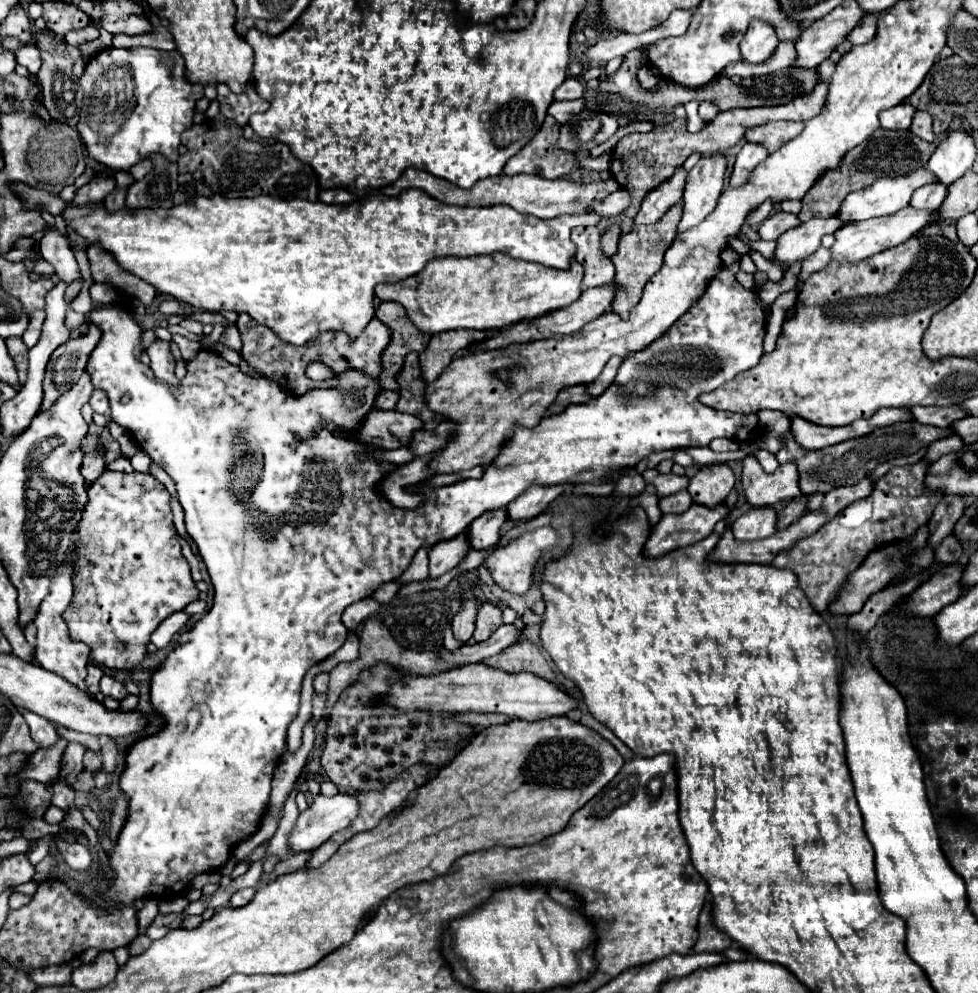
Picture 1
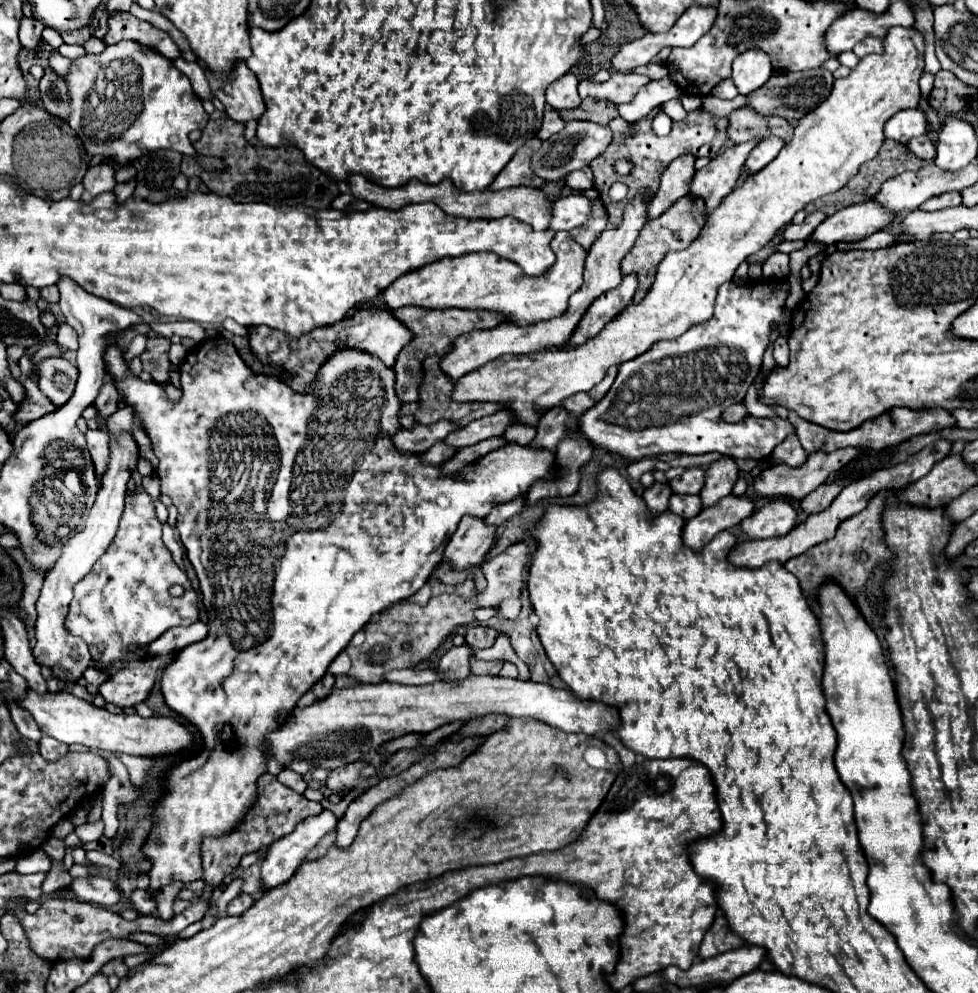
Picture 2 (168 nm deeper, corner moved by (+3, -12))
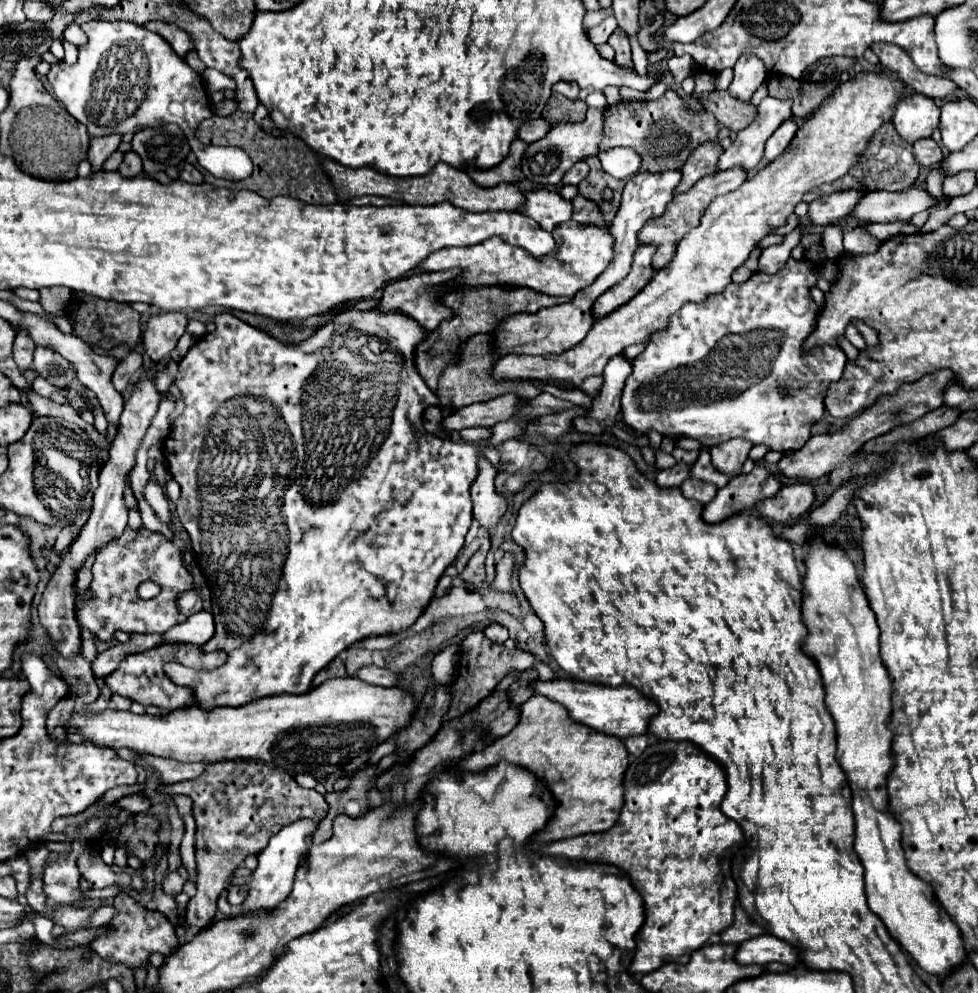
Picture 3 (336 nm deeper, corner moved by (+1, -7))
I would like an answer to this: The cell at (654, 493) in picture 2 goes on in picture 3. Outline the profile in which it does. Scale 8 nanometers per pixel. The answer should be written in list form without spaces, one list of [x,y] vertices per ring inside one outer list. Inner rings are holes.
[[[676,464],[676,466],[668,468],[668,470],[660,470],[656,474],[656,480],[654,482],[660,488],[680,488],[680,484],[688,478],[688,472],[690,472],[690,466]]]

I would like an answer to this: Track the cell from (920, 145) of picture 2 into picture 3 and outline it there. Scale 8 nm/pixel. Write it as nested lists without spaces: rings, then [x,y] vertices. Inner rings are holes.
[[[922,138],[918,142],[912,144],[912,150],[914,150],[914,156],[916,160],[920,162],[920,166],[926,166],[926,168],[934,168],[942,162],[942,148],[936,140],[932,138]]]

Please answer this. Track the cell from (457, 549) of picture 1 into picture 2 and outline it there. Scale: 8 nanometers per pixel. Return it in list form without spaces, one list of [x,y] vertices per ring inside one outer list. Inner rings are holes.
[[[466,515],[460,521],[458,531],[452,535],[452,541],[448,543],[444,557],[458,571],[470,569],[472,565],[484,561],[484,555],[492,549],[494,541],[496,541],[494,525],[488,525],[480,517]]]

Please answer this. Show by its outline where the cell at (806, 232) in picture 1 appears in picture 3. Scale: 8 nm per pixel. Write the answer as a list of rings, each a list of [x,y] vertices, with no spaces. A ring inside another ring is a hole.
[[[910,188],[906,192],[868,192],[864,194],[858,204],[852,210],[852,218],[860,224],[868,222],[898,222],[904,220],[908,222],[914,214],[926,210],[932,206],[934,200],[930,198],[928,192]]]

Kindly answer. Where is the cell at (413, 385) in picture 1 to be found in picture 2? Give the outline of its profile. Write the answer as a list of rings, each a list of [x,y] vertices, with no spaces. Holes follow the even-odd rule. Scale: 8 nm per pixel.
[[[440,355],[430,359],[426,363],[426,377],[422,381],[420,389],[420,409],[416,411],[416,421],[422,425],[436,423],[444,417],[450,421],[460,421],[466,423],[496,413],[502,405],[496,403],[458,403],[452,399],[454,391],[454,381],[446,377],[446,373],[440,369]]]

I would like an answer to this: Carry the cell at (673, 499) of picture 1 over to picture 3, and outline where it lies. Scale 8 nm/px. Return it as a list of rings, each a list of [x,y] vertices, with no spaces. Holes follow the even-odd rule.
[[[688,478],[682,486],[680,486],[682,494],[690,500],[696,500],[700,504],[708,504],[714,496],[716,496],[716,486],[708,484],[708,482],[700,482],[694,478]]]

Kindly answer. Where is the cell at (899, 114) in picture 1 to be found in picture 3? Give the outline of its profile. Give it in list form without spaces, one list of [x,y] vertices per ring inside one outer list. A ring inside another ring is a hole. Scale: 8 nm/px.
[[[910,94],[898,102],[892,124],[896,126],[896,132],[912,144],[920,138],[932,136],[934,128],[938,126],[938,118],[940,110],[932,98]]]

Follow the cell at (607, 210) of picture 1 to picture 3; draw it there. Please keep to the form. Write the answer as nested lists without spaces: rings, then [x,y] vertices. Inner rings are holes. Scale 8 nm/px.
[[[548,190],[526,192],[524,214],[536,220],[548,232],[552,232],[558,224],[568,222],[572,212],[574,212],[572,202],[564,200],[558,192],[548,192]]]

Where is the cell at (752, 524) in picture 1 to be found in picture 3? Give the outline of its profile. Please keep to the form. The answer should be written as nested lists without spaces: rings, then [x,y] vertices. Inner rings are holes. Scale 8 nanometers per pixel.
[[[792,484],[784,486],[774,498],[768,498],[754,508],[762,518],[790,524],[800,518],[814,502],[814,490],[810,484]]]

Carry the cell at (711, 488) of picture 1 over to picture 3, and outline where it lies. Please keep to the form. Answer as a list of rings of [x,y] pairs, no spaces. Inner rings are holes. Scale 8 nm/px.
[[[728,440],[722,442],[714,448],[710,448],[710,456],[712,456],[712,464],[714,468],[718,468],[718,472],[734,476],[736,470],[742,468],[742,464],[748,458],[750,452],[750,442],[748,440]]]

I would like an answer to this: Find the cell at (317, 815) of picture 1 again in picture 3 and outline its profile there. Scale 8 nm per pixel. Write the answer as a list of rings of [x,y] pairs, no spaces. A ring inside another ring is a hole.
[[[296,820],[294,824],[288,824],[286,828],[282,828],[278,834],[270,838],[268,846],[258,854],[258,868],[252,872],[248,898],[240,908],[242,914],[254,912],[254,910],[270,910],[290,894],[296,870],[304,860],[304,854],[308,850],[308,840],[314,836],[316,828],[318,828],[316,820]]]

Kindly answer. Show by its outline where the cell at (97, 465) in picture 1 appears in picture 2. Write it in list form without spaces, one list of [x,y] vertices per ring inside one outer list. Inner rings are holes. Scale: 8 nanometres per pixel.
[[[88,429],[86,431],[88,451],[92,455],[98,477],[100,477],[100,473],[104,473],[104,465],[108,465],[108,439],[110,439],[108,431],[102,431],[102,429]]]

